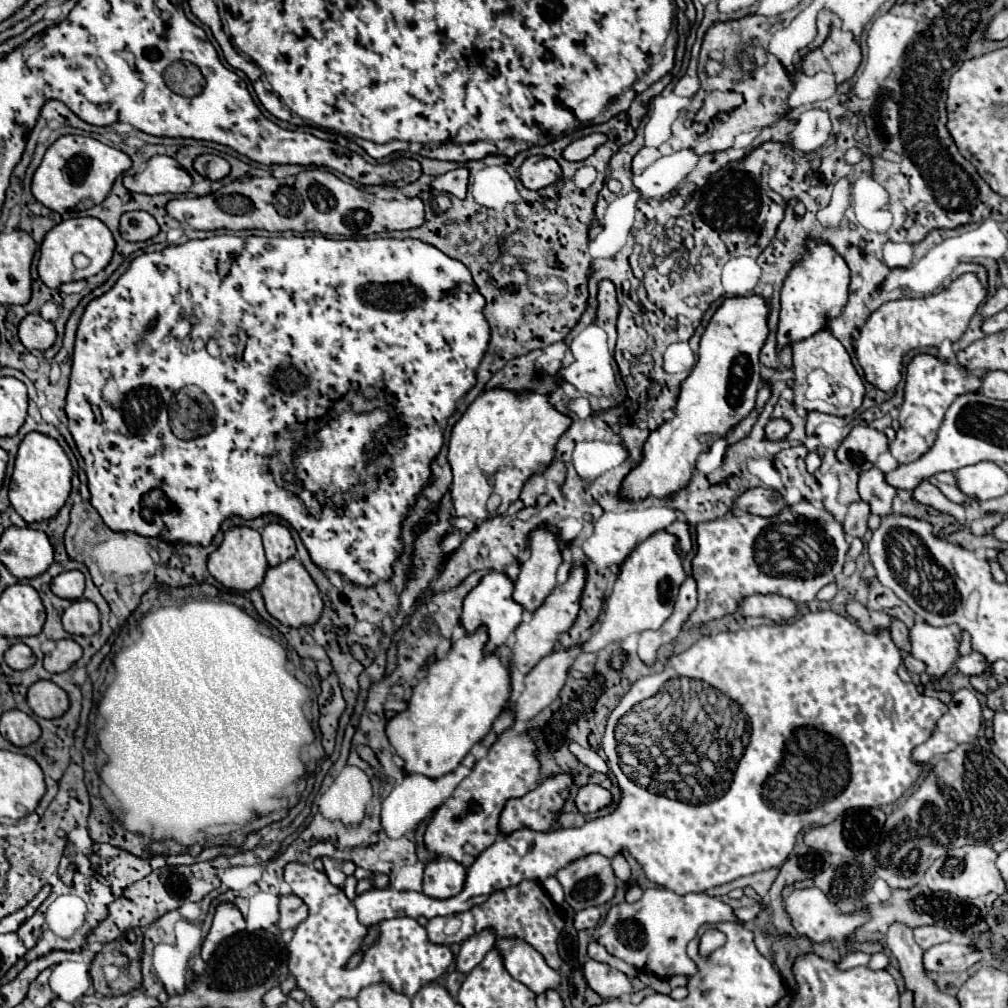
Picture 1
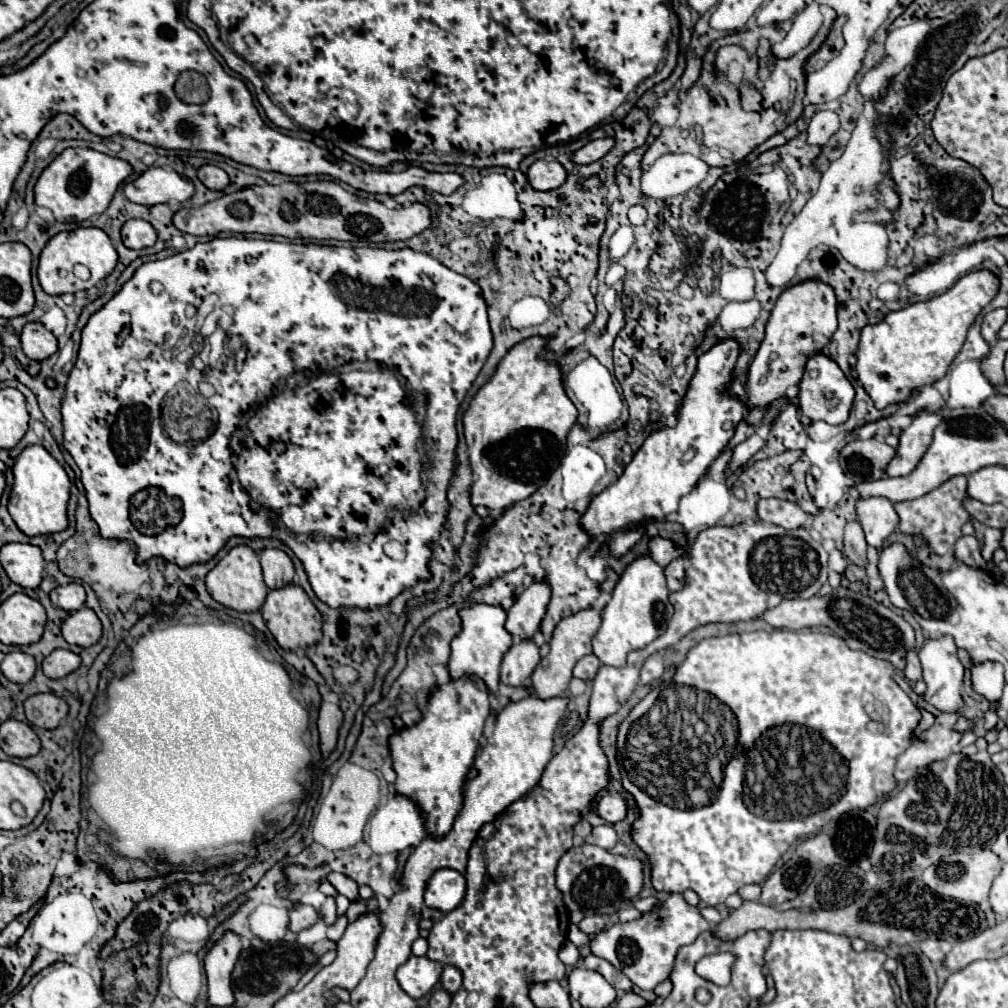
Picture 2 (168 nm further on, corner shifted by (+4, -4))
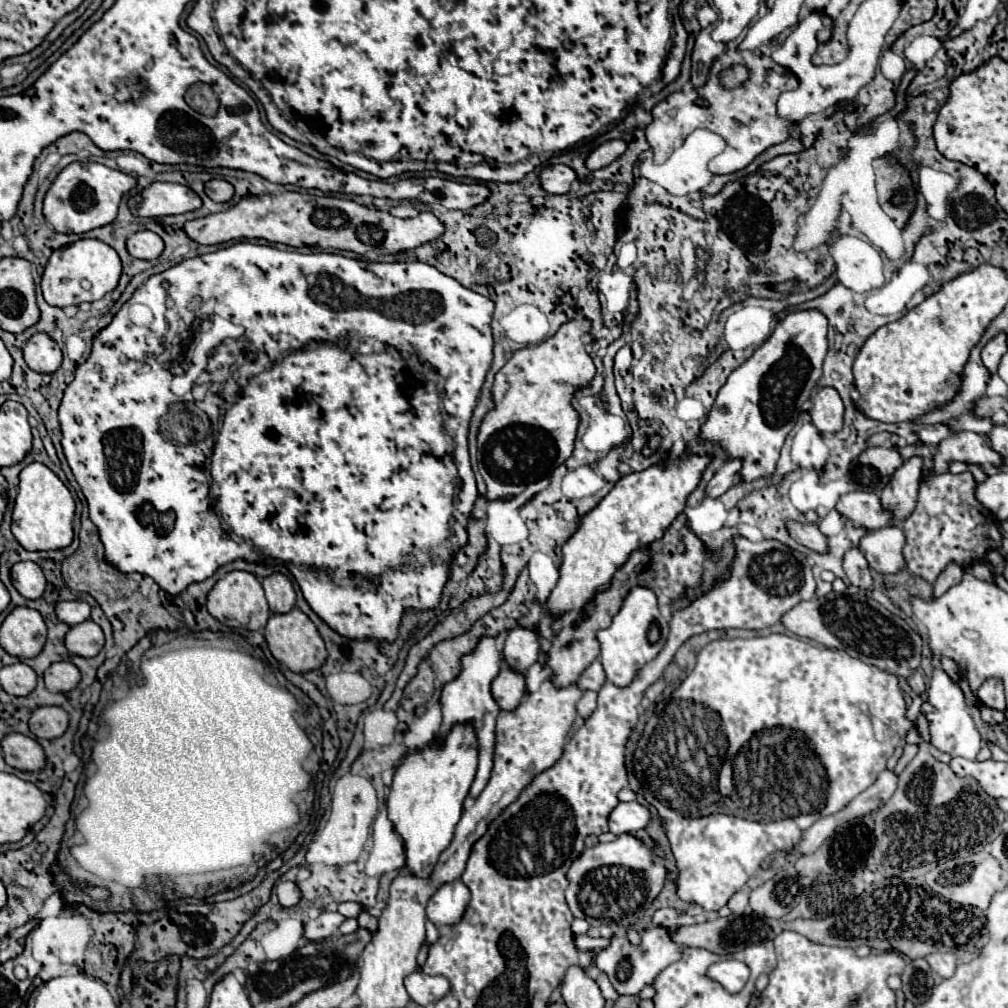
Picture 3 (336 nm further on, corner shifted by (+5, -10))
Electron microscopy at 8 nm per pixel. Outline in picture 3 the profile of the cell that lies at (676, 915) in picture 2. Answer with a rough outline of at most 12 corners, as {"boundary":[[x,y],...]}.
{"boundary":[[666,928],[640,946],[614,936],[596,954],[620,996],[636,996],[680,958]]}

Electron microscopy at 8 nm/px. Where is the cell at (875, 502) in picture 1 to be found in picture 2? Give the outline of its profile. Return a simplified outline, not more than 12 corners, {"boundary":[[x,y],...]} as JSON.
{"boundary":[[859,498],[857,518],[867,544],[881,548],[897,528],[893,502]]}

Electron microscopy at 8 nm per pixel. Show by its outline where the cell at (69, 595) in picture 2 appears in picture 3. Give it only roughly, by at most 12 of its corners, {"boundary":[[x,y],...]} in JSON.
{"boundary":[[82,600],[58,602],[60,622],[74,626],[90,618]]}

